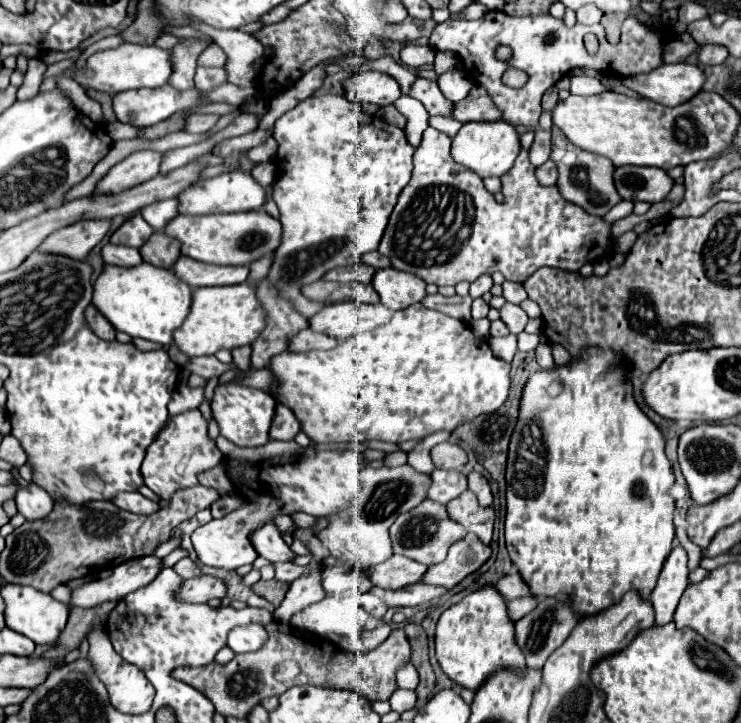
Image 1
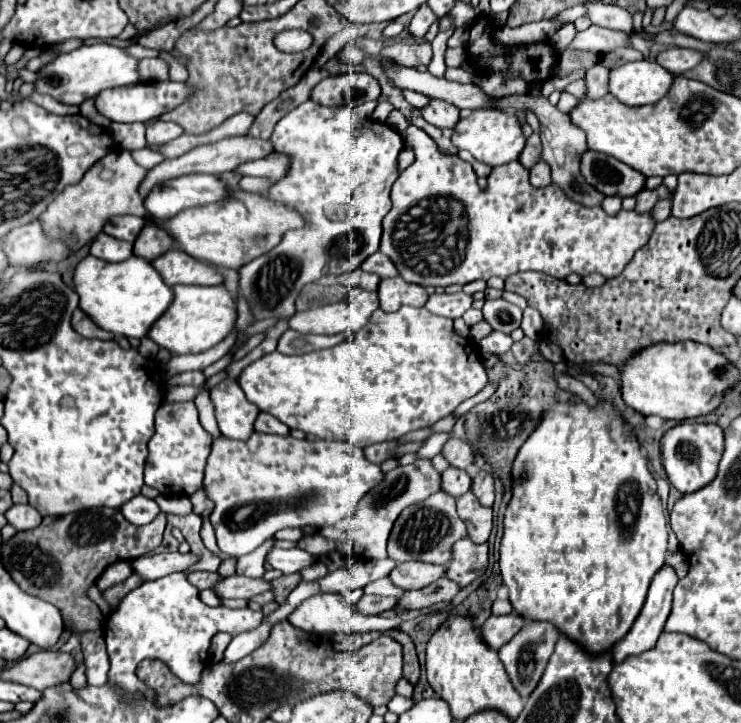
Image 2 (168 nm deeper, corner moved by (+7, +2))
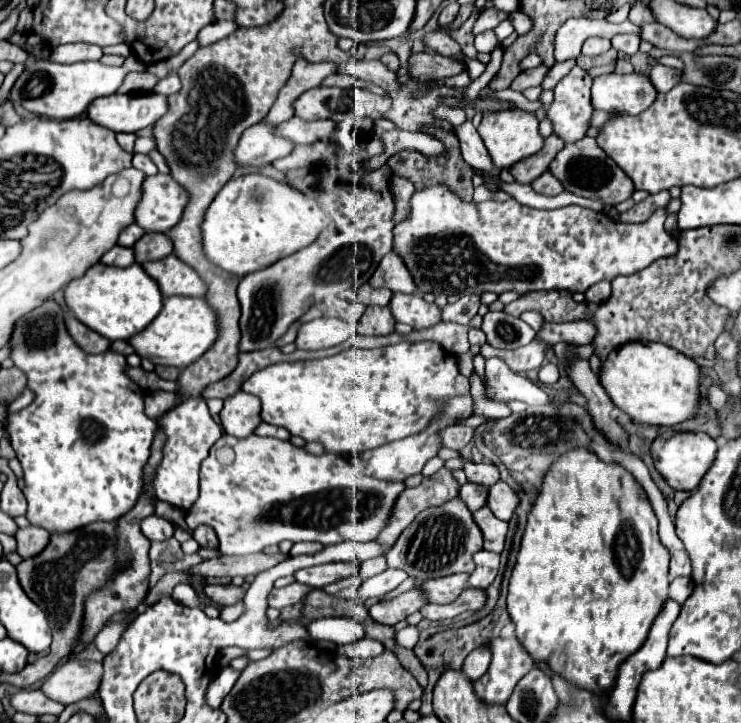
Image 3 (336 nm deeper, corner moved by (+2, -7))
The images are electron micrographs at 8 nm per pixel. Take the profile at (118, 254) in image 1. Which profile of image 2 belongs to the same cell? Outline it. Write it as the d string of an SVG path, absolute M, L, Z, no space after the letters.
M100 232L90 246L90 254L100 260L106 260L106 262L122 262L132 256L132 244L116 240L116 238Z

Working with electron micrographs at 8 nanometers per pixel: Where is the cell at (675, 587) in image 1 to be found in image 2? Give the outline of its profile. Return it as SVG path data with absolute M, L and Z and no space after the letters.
M664 564L650 584L642 612L634 620L628 634L614 644L612 648L614 662L630 654L640 654L644 650L650 650L656 644L656 638L662 634L666 618L672 608L672 592L676 582L678 582L678 576L674 568Z

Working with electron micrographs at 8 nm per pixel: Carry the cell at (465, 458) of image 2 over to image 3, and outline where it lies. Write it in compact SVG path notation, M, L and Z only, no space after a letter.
M465 461L465 475L469 481L485 487L491 487L499 481L499 469L495 465L485 465L485 463Z

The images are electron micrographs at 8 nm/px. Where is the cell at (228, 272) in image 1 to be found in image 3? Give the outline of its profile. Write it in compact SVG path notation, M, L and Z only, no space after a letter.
M167 255L167 259L159 261L147 261L141 265L145 273L149 273L151 279L157 281L163 297L171 295L183 295L183 297L203 297L205 295L205 283L189 267L183 263L177 255Z

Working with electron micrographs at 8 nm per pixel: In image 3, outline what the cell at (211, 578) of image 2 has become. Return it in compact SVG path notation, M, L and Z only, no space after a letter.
M205 585L203 591L219 607L239 603L243 599L243 595L245 595L243 587L235 587L235 585Z

